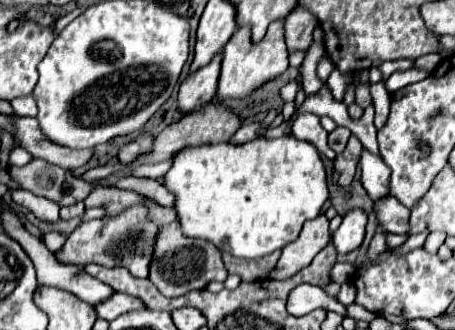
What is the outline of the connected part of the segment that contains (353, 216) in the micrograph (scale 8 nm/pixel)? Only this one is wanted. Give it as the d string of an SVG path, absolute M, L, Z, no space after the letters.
M354 208L346 212L340 228L334 232L334 246L338 254L348 254L356 250L364 240L364 228L366 228L366 212L362 208Z

